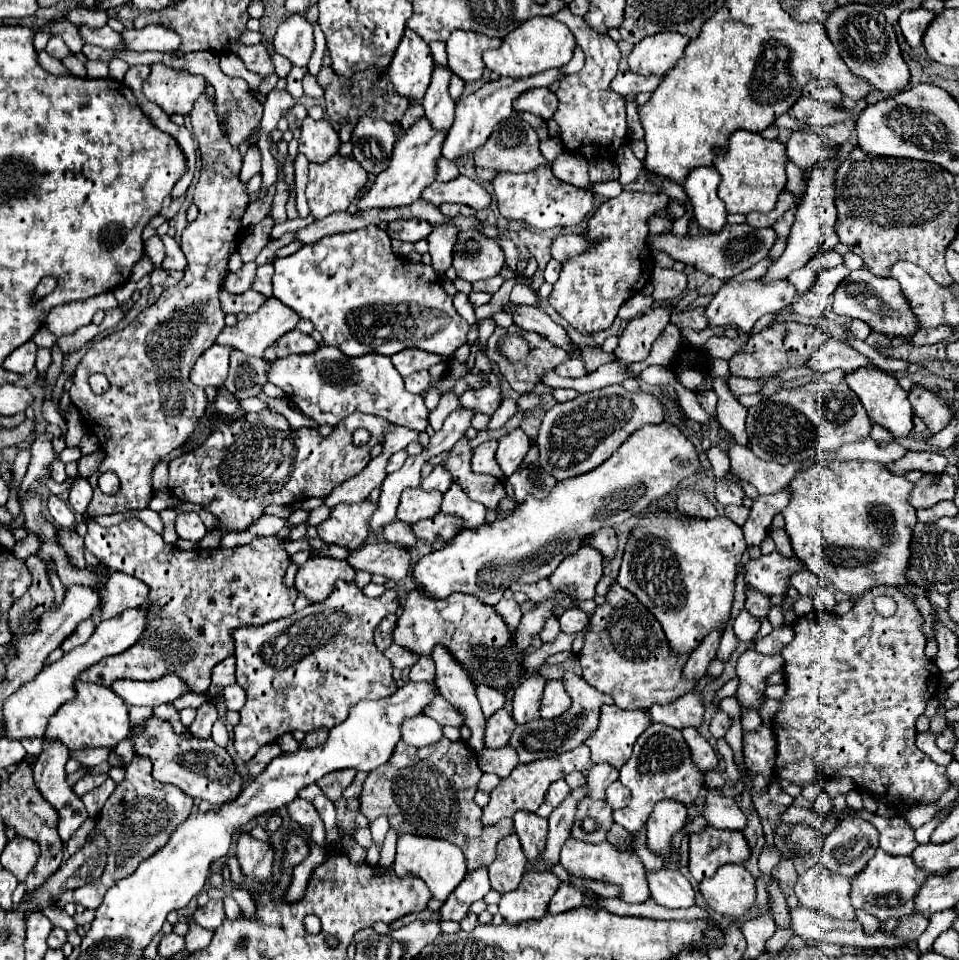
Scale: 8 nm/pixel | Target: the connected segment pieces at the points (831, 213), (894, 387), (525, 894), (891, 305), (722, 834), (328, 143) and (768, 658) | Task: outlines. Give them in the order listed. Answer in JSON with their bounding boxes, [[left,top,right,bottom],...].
[[761,160,839,282],[845,368,913,438],[499,872,559,924],[833,268,917,340],[689,826,751,882],[299,116,339,162],[737,650,783,710]]

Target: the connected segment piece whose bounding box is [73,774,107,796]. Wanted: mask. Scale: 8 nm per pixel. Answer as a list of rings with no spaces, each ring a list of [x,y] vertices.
[[[85,774],[85,776],[83,776],[83,778],[73,786],[73,790],[75,790],[75,794],[77,794],[77,796],[83,796],[83,794],[91,792],[93,788],[97,788],[103,780],[107,780],[107,774],[101,774],[101,776]]]

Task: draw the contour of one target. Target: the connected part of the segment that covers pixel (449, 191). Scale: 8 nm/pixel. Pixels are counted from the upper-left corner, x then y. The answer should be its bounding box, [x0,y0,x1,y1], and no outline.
[423,176,491,210]

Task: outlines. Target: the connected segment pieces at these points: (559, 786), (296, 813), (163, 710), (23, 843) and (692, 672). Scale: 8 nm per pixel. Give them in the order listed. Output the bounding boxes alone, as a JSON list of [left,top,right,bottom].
[[537,780,571,818],[287,798,325,846],[153,704,185,734],[1,836,39,882],[683,630,723,680]]

